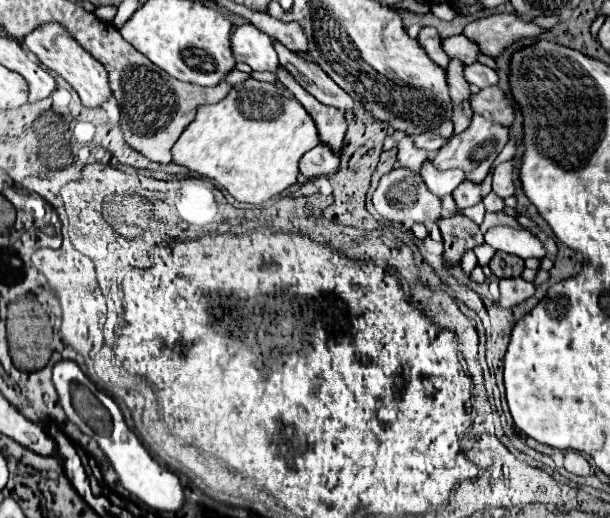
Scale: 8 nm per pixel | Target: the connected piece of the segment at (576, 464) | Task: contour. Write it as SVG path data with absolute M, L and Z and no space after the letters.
M569 450L569 452L565 452L565 470L571 474L577 474L577 476L589 476L591 466L579 452Z

